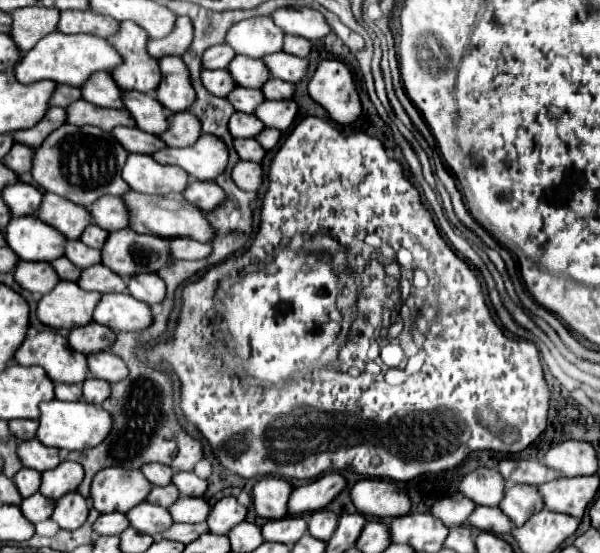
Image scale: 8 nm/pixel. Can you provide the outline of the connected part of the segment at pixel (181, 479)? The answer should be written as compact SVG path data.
M177 472L173 476L173 484L179 488L181 496L205 496L207 480L201 480L193 472Z

